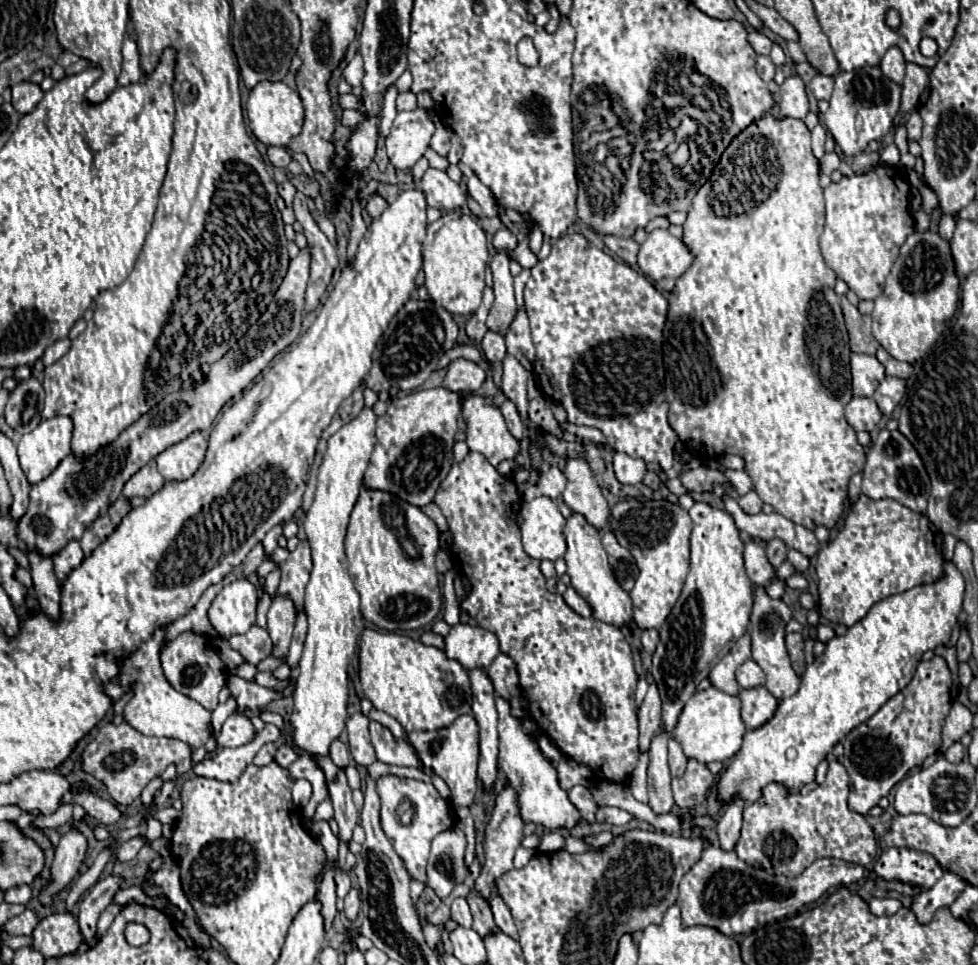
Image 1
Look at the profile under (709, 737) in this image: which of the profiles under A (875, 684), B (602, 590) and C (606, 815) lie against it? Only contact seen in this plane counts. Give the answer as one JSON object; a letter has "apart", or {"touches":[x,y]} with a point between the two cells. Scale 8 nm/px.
{"A":{"touches":[741,743]},"B":"apart","C":"apart"}

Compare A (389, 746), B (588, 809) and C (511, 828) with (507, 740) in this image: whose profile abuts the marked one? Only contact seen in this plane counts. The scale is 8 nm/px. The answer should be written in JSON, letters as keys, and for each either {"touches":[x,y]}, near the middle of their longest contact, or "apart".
{"A":"apart","B":{"touches":[574,805]},"C":{"touches":[516,804]}}

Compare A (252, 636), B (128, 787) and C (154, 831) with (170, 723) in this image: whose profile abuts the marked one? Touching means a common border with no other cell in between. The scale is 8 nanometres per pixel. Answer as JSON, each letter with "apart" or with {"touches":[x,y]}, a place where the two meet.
{"A":"apart","B":{"touches":[153,735]},"C":"apart"}

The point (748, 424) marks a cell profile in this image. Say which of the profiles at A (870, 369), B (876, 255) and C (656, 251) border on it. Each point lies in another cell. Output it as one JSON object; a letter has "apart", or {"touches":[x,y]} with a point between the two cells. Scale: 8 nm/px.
{"A":{"touches":[850,374]},"B":{"touches":[821,235]},"C":{"touches":[691,256]}}

